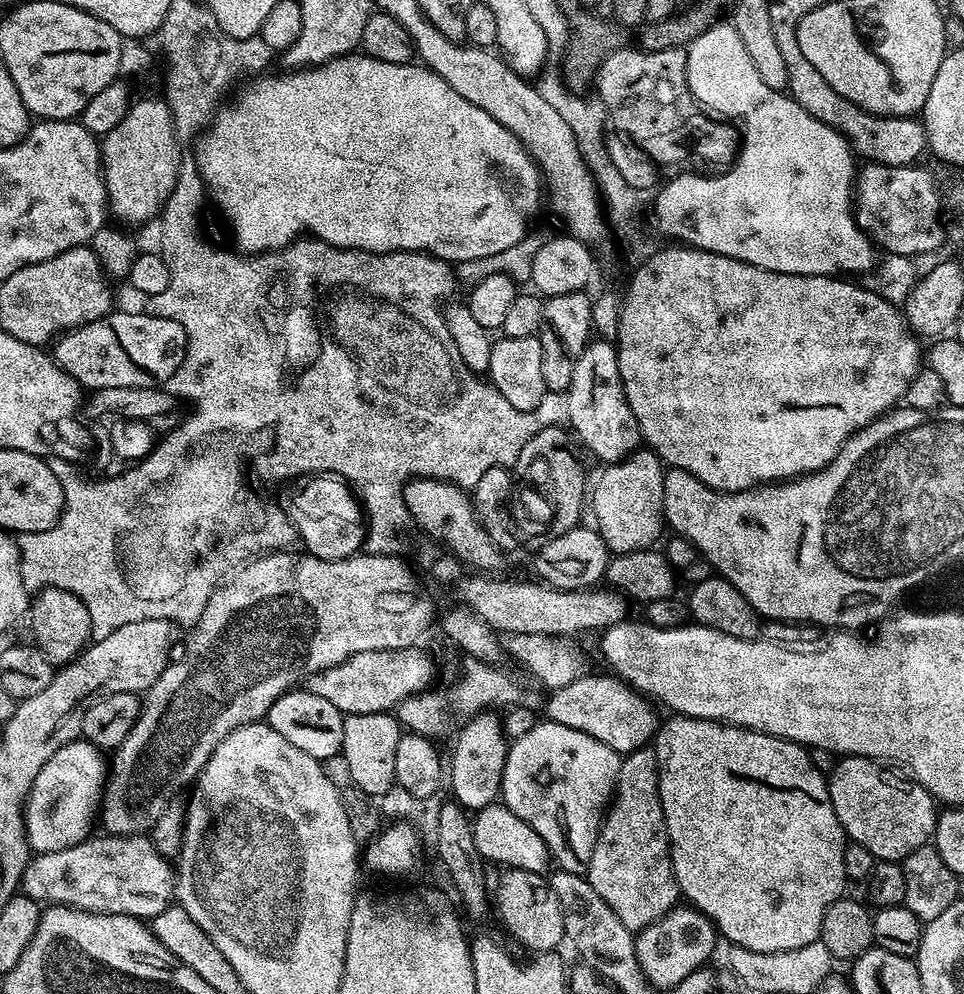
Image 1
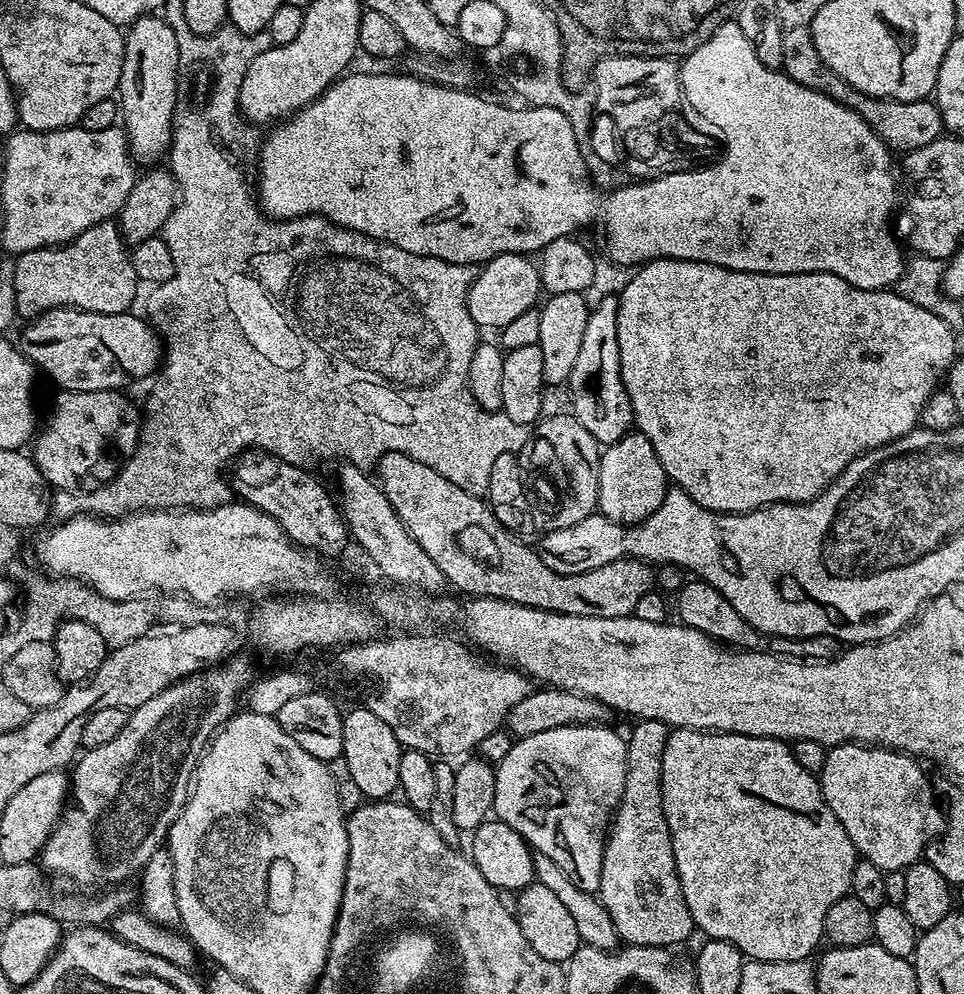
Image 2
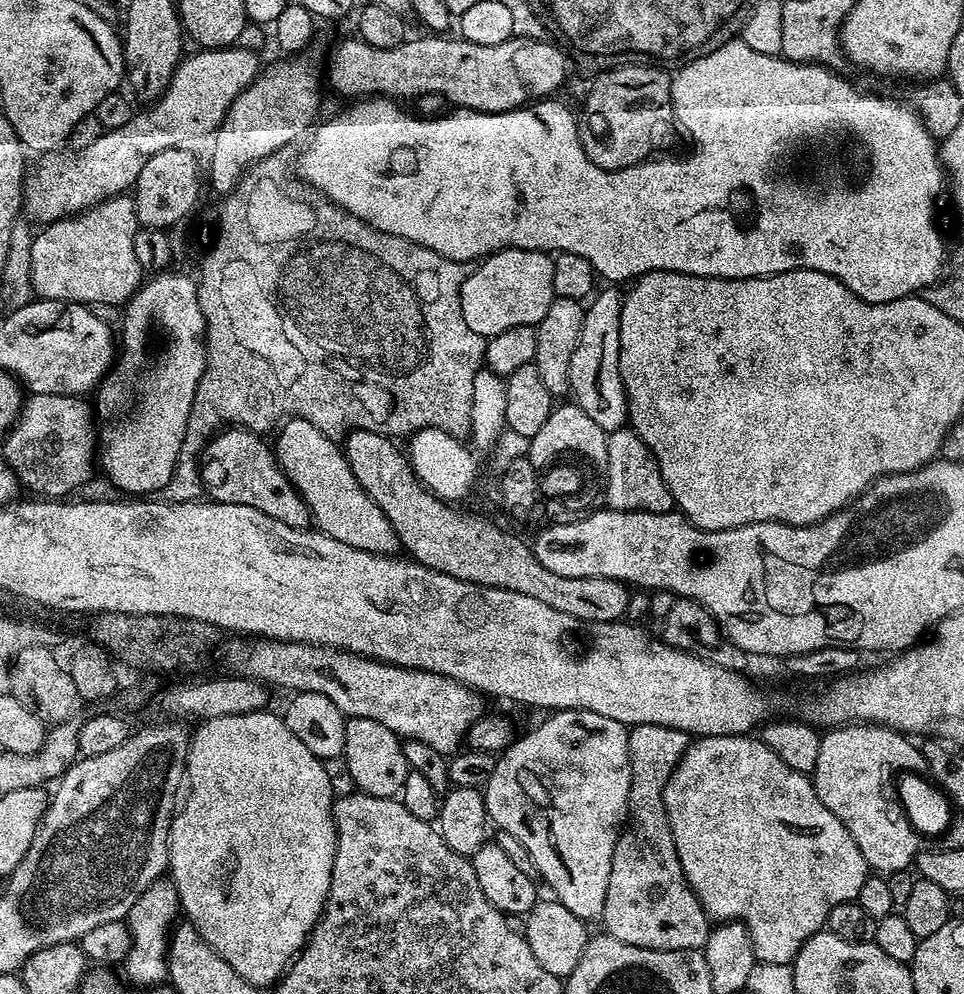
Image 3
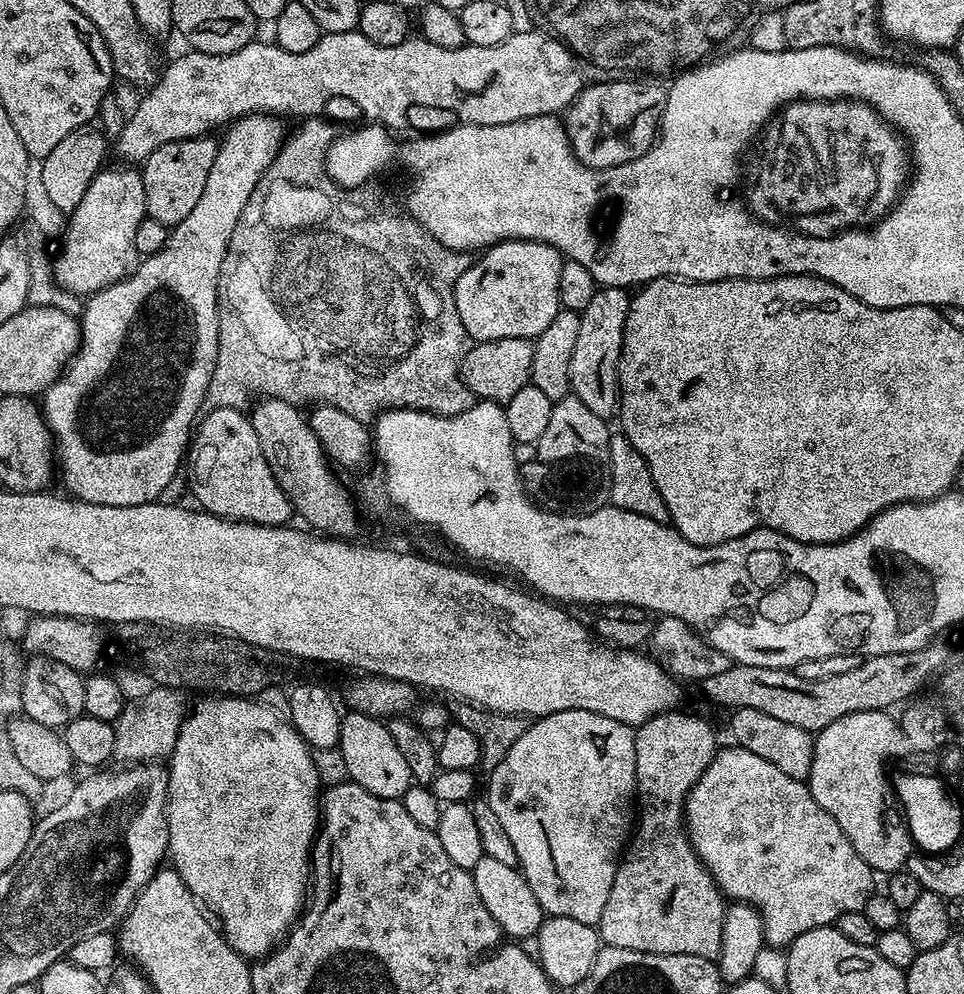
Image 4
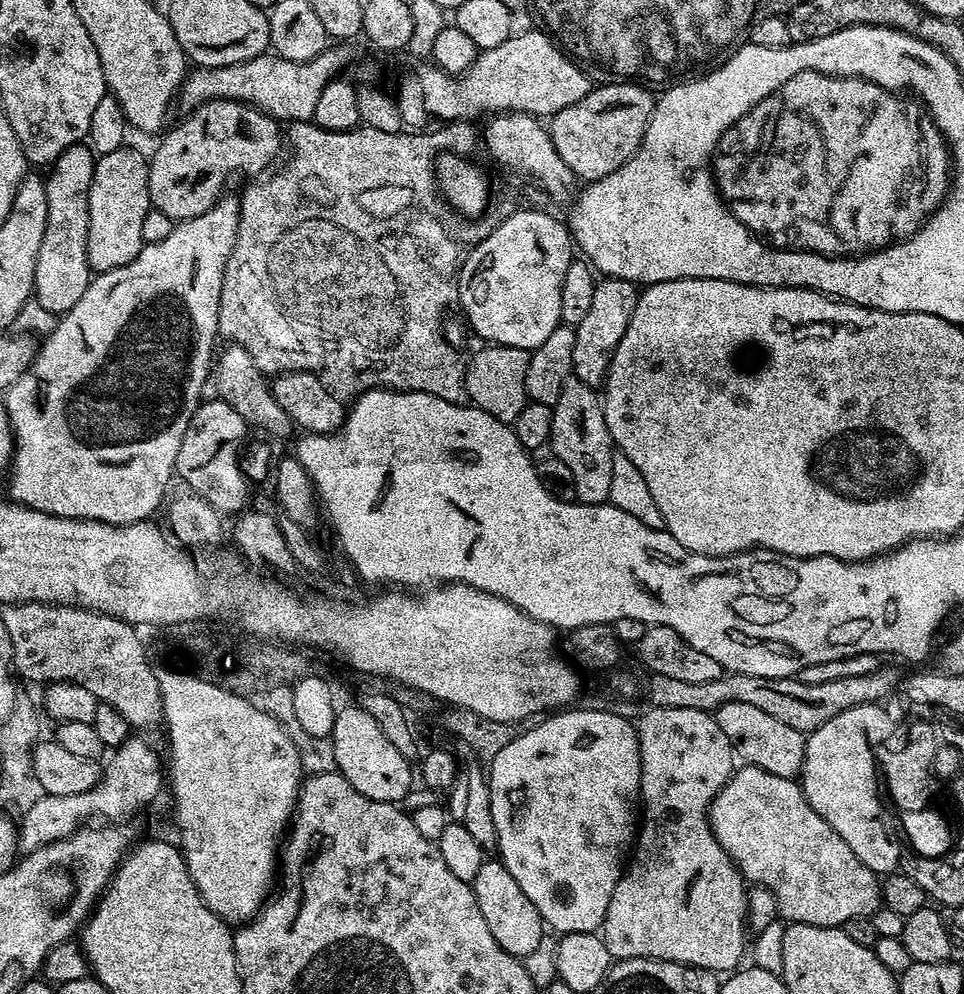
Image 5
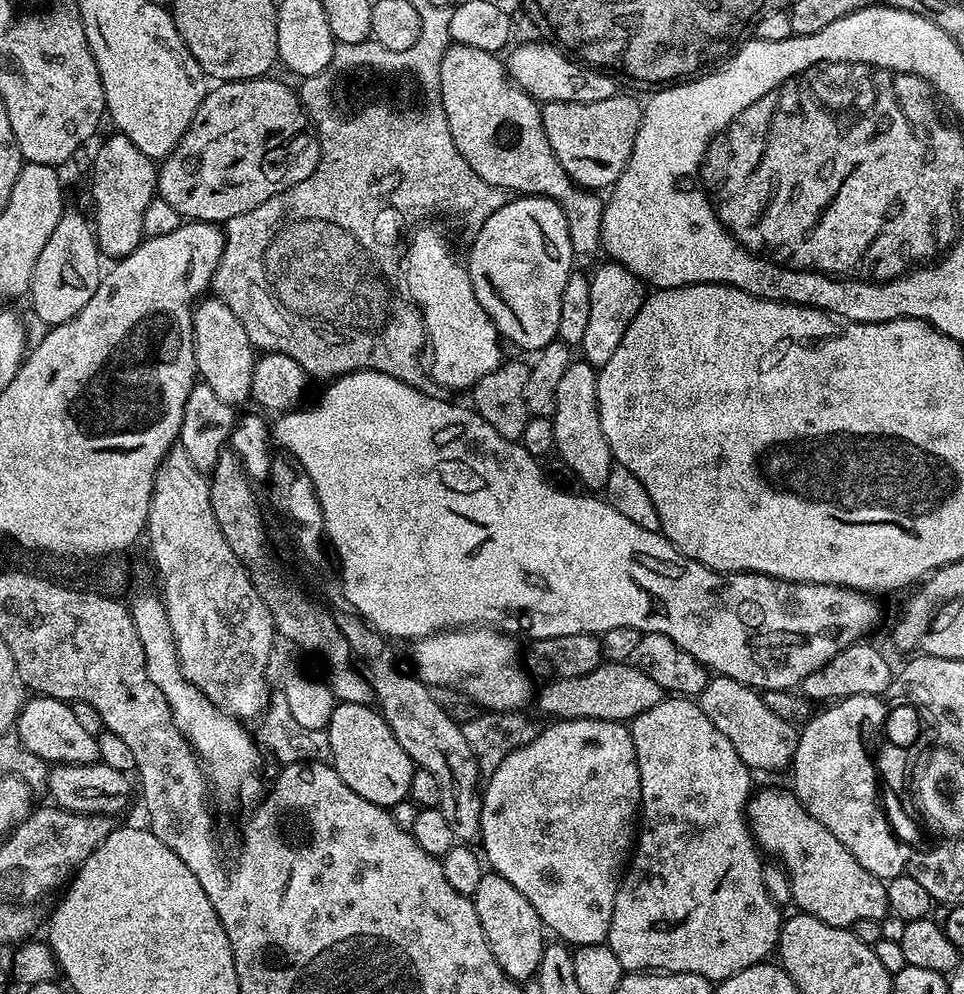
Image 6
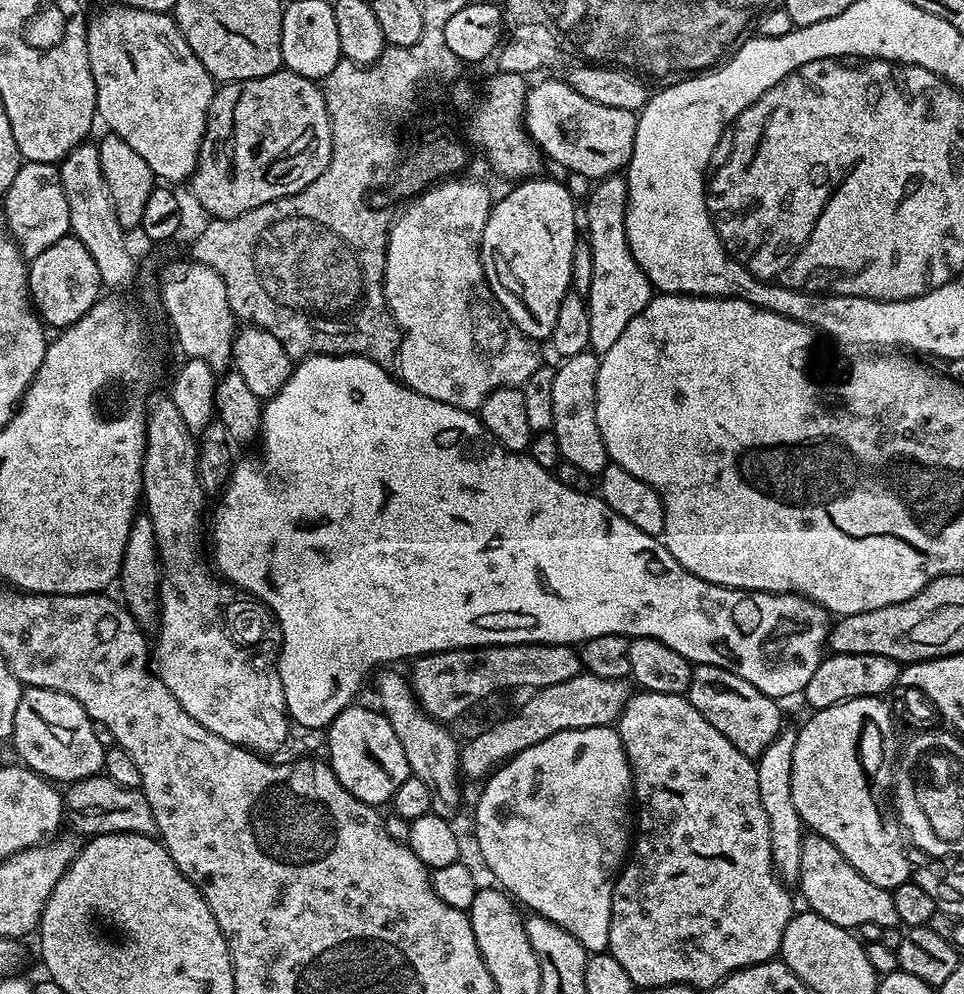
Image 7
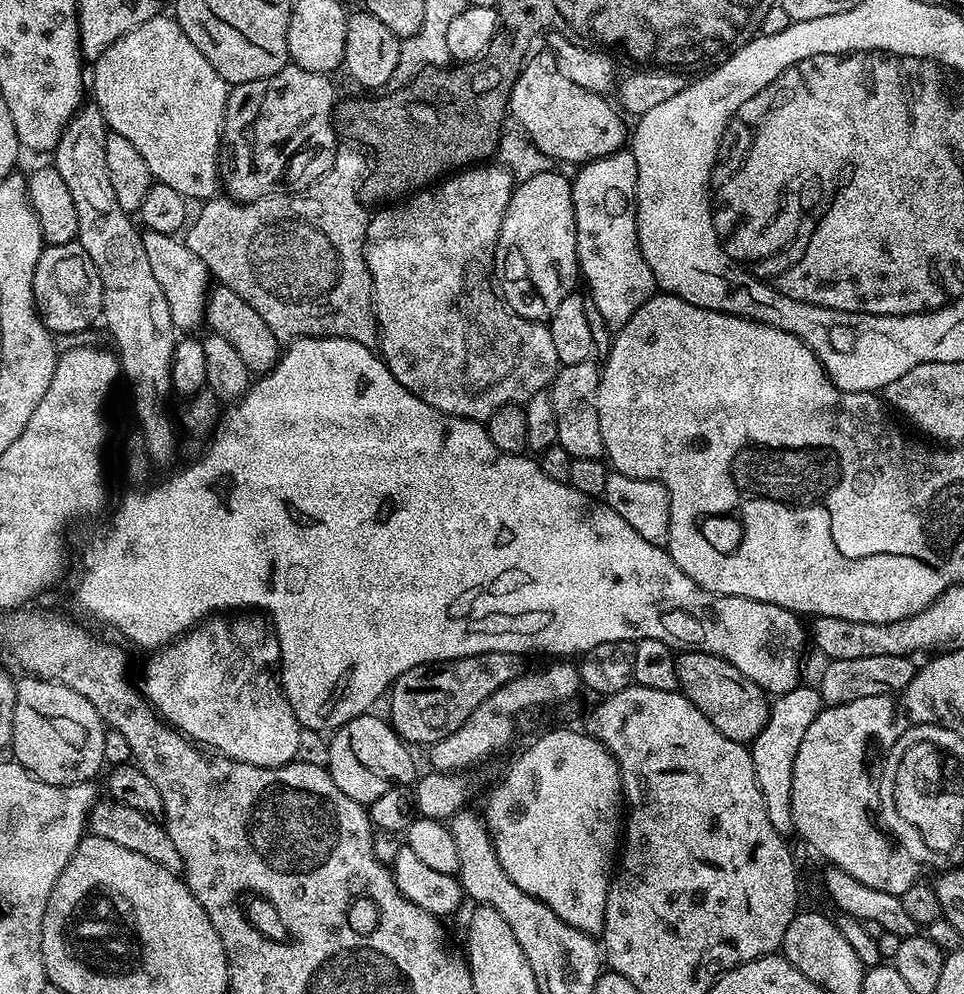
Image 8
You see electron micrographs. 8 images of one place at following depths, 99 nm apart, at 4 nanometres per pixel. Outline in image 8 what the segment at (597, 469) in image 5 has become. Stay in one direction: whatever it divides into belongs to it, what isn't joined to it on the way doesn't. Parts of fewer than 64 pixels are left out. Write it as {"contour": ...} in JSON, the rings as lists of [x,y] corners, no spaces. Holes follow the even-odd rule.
{"contour":[[[589,358],[582,362],[563,365],[552,377],[550,395],[558,414],[558,442],[574,460],[578,458],[601,459],[604,456],[602,426],[598,426],[598,382],[601,365]]]}

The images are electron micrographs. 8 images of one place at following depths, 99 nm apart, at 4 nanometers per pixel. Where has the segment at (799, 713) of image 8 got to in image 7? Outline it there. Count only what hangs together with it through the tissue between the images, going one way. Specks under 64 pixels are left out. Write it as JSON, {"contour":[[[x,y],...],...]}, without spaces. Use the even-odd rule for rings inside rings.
{"contour":[[[788,726],[781,727],[780,732],[766,746],[766,750],[755,761],[758,774],[758,794],[762,797],[762,810],[766,810],[766,818],[770,822],[770,850],[772,864],[776,875],[786,886],[796,886],[800,883],[802,874],[802,842],[806,829],[798,810],[794,810],[794,794],[790,794],[790,774],[792,773],[792,755],[797,729]]]}

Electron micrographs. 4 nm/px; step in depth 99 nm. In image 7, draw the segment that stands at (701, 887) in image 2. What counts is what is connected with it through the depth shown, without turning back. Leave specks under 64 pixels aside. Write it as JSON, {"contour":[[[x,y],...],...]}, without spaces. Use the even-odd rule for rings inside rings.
{"contour":[[[815,834],[805,835],[802,842],[802,874],[798,891],[811,911],[818,913],[826,922],[834,922],[834,926],[854,930],[862,926],[862,922],[874,922],[877,926],[894,928],[900,924],[898,910],[894,910],[894,898],[887,888],[874,886],[874,882],[866,882],[842,853],[834,846],[834,842],[826,842],[826,838]]]}

